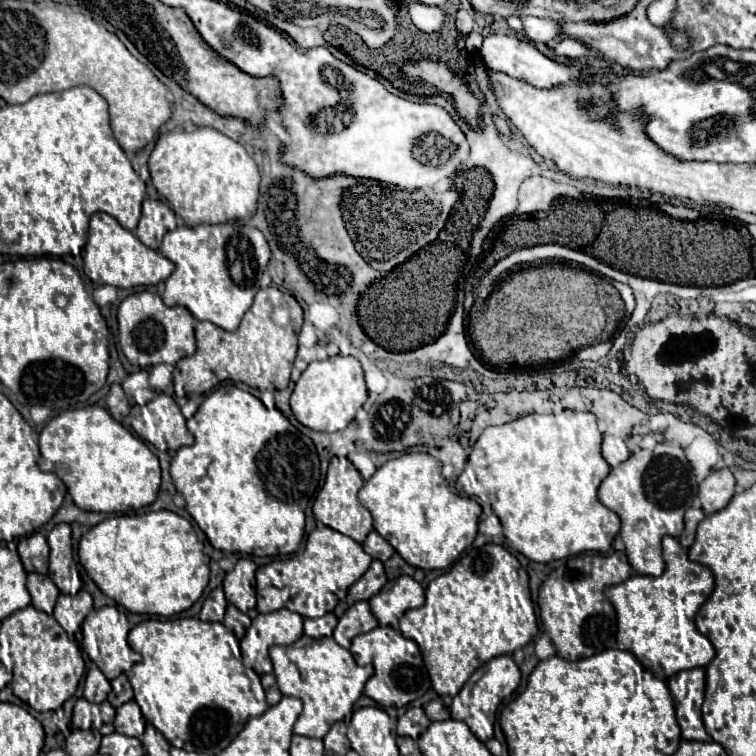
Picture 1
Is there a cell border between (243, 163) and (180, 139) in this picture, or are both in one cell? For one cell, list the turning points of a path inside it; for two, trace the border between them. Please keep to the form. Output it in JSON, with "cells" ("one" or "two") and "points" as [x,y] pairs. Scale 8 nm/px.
{"cells":"one","points":[[234,170],[218,152]]}

